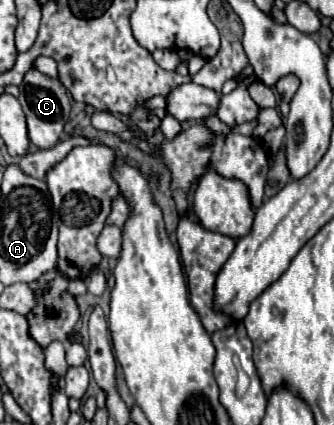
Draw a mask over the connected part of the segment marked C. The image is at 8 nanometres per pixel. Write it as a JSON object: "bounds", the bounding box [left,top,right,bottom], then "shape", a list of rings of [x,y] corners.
{"bounds":[18,69,70,149],"shape":[[[30,69],[24,75],[24,81],[20,83],[18,101],[26,113],[26,119],[28,119],[30,141],[38,149],[52,149],[52,145],[56,145],[60,141],[60,135],[62,135],[64,125],[70,115],[70,99],[68,99],[68,91],[64,89],[64,85],[58,79],[44,77],[38,69]]]}

